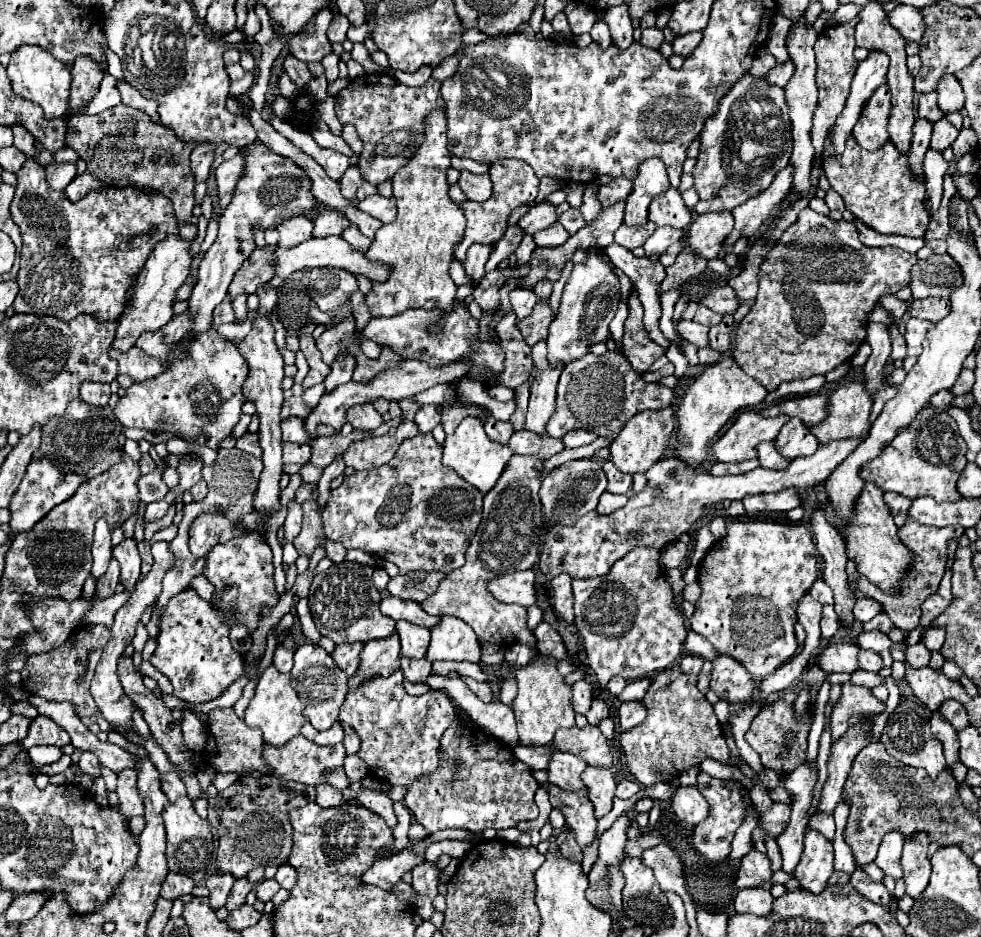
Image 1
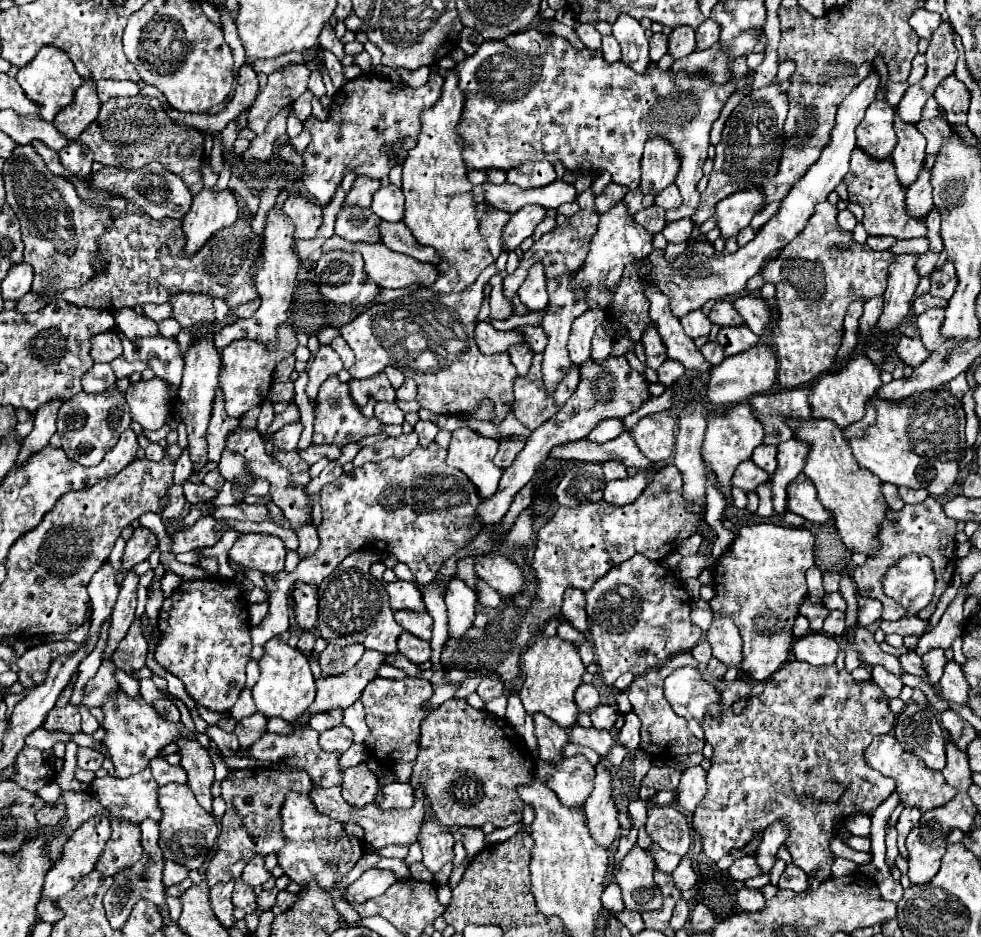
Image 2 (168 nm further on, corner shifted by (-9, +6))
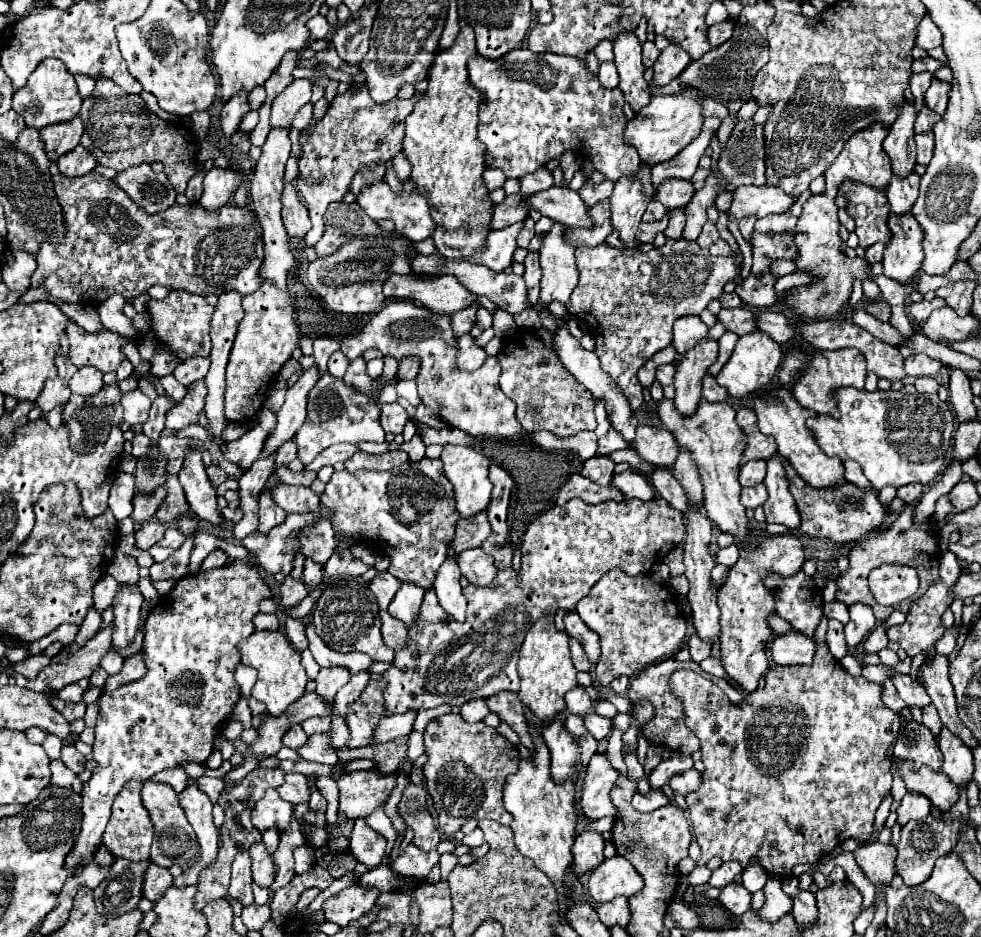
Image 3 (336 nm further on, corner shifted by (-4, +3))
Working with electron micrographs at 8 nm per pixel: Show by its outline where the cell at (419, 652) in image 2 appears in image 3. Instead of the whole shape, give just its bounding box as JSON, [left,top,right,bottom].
[380,610,406,648]

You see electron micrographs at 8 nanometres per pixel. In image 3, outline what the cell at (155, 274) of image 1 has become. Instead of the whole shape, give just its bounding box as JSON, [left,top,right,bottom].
[200,162,238,210]

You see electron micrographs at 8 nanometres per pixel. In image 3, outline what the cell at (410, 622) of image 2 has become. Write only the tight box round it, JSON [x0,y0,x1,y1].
[388,582,424,626]

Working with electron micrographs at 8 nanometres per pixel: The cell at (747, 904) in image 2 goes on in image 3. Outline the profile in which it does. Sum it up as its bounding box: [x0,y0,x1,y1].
[718,884,752,916]

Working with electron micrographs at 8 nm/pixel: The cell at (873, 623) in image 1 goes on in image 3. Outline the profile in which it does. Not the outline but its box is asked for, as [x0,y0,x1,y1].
[886,552,962,660]

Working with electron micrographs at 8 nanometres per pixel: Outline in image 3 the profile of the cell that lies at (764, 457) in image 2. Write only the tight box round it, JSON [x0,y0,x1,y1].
[740,460,766,486]

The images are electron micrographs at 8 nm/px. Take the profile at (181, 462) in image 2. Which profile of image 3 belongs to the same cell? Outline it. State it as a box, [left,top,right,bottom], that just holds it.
[156,476,190,524]

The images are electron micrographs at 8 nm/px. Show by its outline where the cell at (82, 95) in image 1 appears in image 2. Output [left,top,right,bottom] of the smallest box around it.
[53,79,101,139]

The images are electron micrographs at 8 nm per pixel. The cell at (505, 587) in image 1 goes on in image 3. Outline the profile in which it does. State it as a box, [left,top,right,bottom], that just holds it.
[458,548,498,586]

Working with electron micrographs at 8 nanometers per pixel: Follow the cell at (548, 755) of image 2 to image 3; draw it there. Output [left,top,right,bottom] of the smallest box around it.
[488,690,532,750]

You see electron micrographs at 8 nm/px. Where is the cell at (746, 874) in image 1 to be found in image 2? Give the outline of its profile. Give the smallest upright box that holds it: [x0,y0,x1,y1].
[729,855,761,881]

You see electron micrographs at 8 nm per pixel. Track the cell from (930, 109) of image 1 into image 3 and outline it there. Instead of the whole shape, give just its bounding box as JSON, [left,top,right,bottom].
[916,106,940,134]

